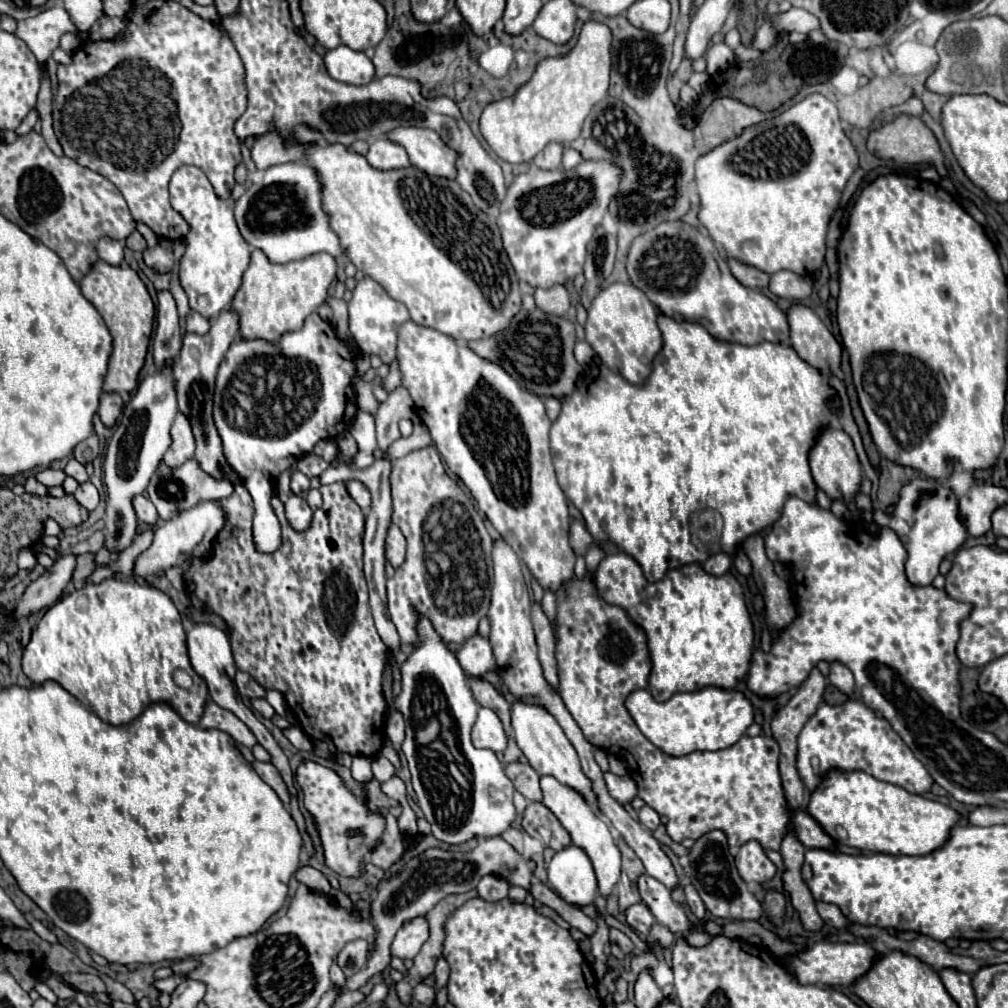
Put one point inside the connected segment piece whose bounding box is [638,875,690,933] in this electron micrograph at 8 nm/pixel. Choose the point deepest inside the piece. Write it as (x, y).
(655, 896)

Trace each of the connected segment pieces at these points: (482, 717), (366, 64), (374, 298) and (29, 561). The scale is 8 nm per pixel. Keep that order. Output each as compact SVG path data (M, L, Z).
M480 707L478 719L472 727L472 743L478 749L490 749L490 751L504 751L506 749L506 733L502 729L502 723L498 715L492 709Z
M340 45L324 55L326 69L332 79L348 85L366 85L374 79L374 65L362 51Z
M364 277L354 287L354 295L348 303L348 313L350 313L350 325L353 325L353 332L357 332L357 336L353 334L353 337L357 338L360 353L378 355L384 363L392 363L396 357L396 329L404 321L410 319L406 305L394 301L374 279Z
M22 549L20 553L18 553L18 567L20 569L32 569L36 565L36 557L34 557L34 553L32 553L32 549Z

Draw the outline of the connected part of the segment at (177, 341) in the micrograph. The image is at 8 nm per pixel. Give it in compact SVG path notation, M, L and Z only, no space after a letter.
M158 291L158 315L154 337L154 365L174 365L182 349L180 319L170 291Z

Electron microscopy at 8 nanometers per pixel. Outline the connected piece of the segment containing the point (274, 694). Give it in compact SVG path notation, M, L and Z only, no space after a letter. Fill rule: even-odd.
M268 690L265 700L274 708L275 712L286 718L287 704L284 696L276 690Z

